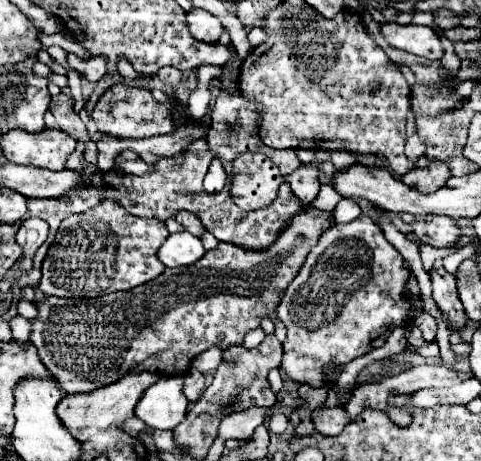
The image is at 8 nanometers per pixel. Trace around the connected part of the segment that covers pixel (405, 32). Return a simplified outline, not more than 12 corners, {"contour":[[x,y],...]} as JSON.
{"contour":[[379,23],[383,39],[433,61],[443,55],[427,25]]}

